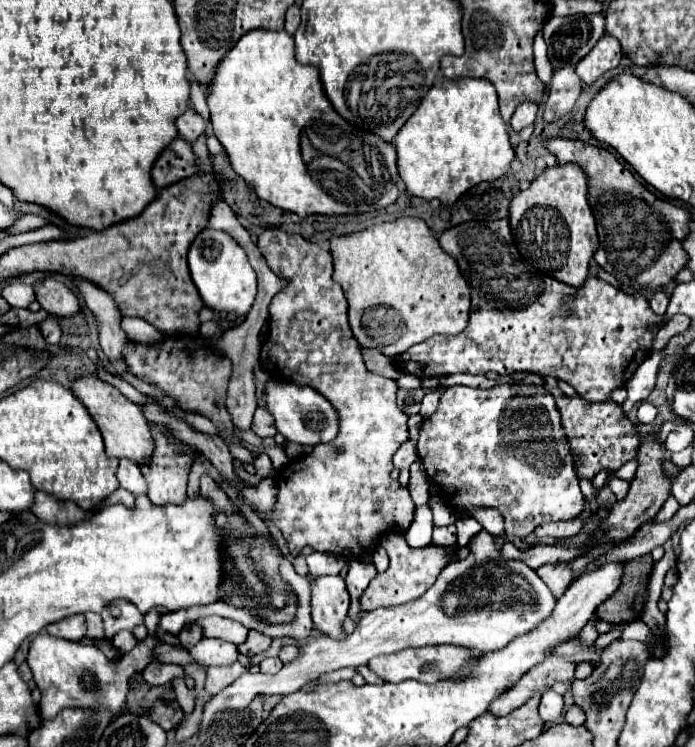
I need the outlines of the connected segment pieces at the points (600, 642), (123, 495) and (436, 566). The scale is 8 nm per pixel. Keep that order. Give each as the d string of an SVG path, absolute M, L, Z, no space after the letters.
M620 623L620 625L614 625L614 629L612 631L600 634L595 641L595 647L604 647L612 642L614 639L620 637L620 633L624 631L624 623Z
M116 489L110 497L106 497L100 505L98 505L98 509L104 509L104 507L108 507L108 505L116 505L116 503L122 503L124 507L128 507L128 509L134 509L134 501L136 497L130 493L130 491L126 491L126 489Z
M388 531L380 545L388 551L388 557L390 557L390 565L384 573L378 573L368 589L362 593L360 597L360 603L362 603L362 609L370 611L370 609L378 609L378 607L390 607L390 605L402 605L402 603L408 603L408 601L414 601L418 599L422 593L428 591L428 587L434 585L438 573L444 569L444 565L448 565L448 557L446 557L446 551L442 547L436 547L436 545L428 545L428 547L422 547L422 549L412 549L404 535L402 533L396 533L396 531Z

